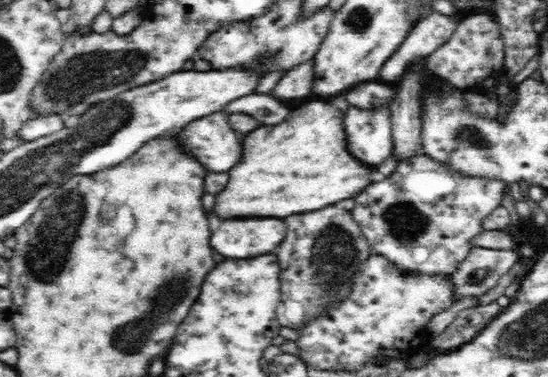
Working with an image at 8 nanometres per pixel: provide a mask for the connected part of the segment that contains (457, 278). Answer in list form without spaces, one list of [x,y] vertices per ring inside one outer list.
[[[474,248],[450,277],[450,305],[485,294],[496,287],[502,277],[512,273],[515,264],[514,252]]]

